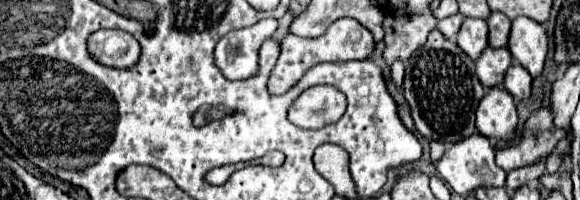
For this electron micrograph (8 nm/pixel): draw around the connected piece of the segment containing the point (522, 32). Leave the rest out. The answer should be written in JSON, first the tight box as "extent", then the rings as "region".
{"extent":[507,17,549,77],"region":[[[527,17],[515,19],[507,49],[523,69],[527,69],[533,77],[539,77],[543,73],[543,65],[549,49],[545,27]]]}

